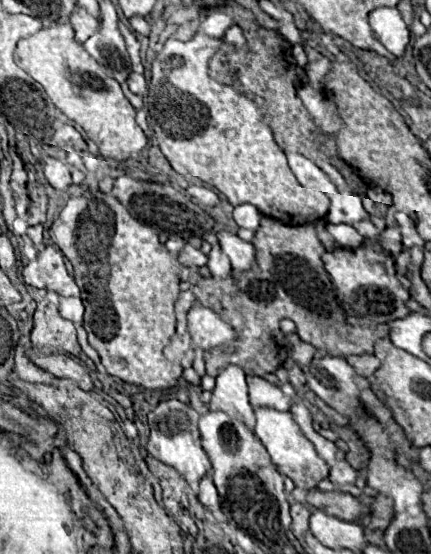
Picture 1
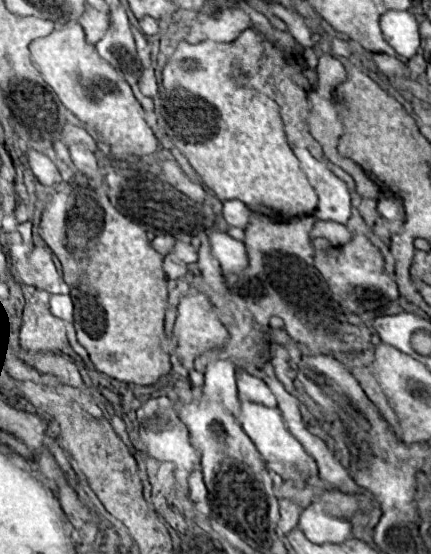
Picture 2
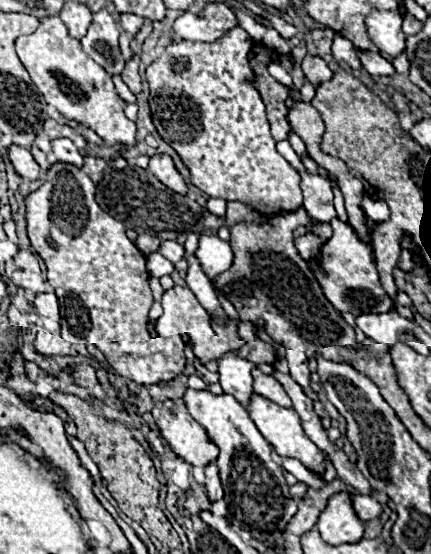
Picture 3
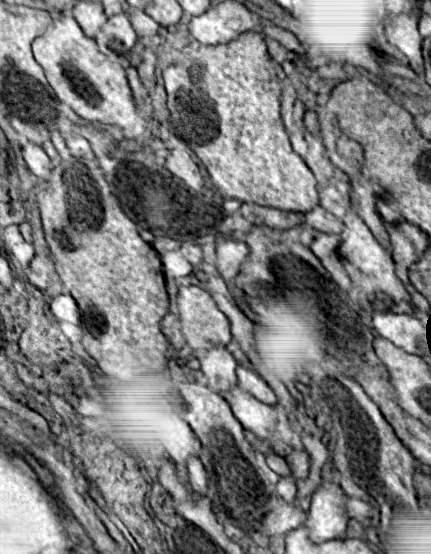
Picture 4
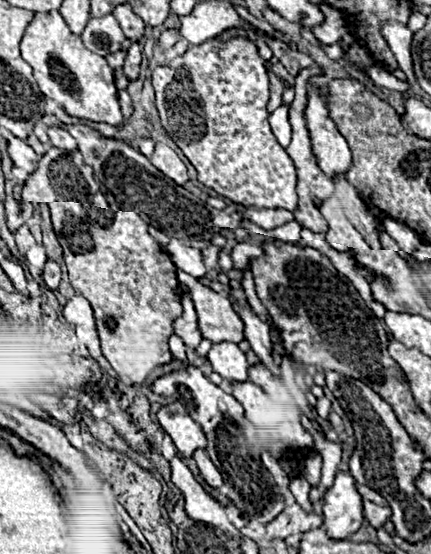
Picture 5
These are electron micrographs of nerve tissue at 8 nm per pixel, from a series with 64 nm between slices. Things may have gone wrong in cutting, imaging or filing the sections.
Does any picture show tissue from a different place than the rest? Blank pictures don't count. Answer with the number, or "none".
none

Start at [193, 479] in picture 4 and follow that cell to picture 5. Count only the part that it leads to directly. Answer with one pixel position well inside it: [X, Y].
[211, 474]

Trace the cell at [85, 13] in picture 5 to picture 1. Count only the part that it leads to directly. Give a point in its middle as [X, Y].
[86, 26]

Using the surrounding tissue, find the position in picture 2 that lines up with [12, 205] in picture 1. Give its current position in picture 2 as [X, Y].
[1, 202]

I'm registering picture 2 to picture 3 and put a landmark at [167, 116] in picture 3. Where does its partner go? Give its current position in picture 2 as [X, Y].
[183, 118]

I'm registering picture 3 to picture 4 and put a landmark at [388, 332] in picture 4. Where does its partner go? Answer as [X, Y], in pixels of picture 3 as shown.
[372, 330]

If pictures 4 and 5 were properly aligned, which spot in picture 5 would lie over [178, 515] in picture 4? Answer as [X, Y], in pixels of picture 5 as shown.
[191, 516]

